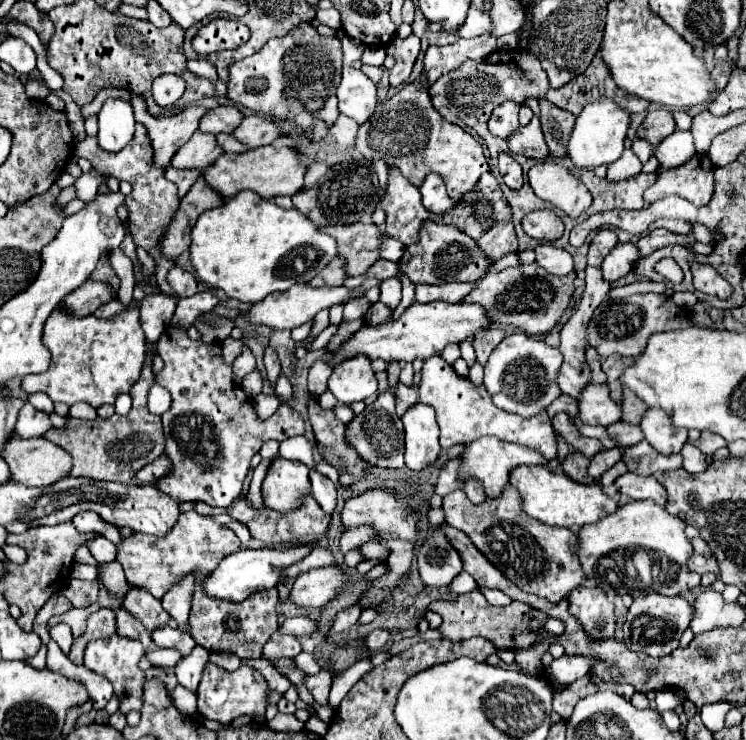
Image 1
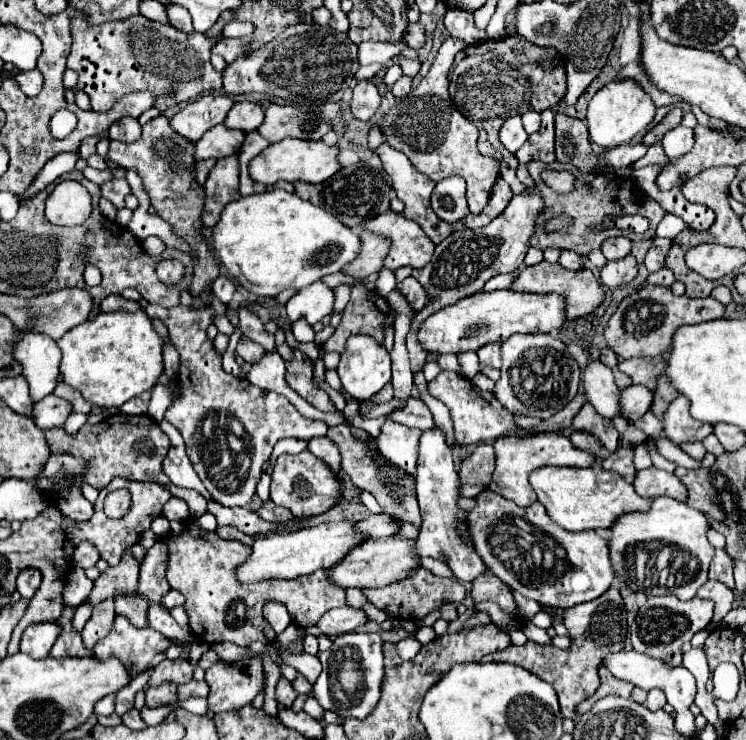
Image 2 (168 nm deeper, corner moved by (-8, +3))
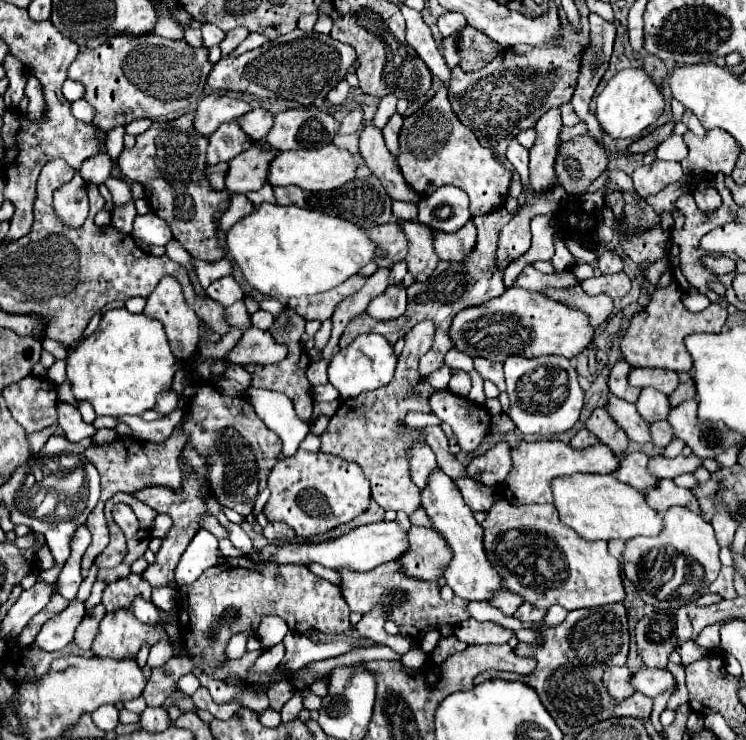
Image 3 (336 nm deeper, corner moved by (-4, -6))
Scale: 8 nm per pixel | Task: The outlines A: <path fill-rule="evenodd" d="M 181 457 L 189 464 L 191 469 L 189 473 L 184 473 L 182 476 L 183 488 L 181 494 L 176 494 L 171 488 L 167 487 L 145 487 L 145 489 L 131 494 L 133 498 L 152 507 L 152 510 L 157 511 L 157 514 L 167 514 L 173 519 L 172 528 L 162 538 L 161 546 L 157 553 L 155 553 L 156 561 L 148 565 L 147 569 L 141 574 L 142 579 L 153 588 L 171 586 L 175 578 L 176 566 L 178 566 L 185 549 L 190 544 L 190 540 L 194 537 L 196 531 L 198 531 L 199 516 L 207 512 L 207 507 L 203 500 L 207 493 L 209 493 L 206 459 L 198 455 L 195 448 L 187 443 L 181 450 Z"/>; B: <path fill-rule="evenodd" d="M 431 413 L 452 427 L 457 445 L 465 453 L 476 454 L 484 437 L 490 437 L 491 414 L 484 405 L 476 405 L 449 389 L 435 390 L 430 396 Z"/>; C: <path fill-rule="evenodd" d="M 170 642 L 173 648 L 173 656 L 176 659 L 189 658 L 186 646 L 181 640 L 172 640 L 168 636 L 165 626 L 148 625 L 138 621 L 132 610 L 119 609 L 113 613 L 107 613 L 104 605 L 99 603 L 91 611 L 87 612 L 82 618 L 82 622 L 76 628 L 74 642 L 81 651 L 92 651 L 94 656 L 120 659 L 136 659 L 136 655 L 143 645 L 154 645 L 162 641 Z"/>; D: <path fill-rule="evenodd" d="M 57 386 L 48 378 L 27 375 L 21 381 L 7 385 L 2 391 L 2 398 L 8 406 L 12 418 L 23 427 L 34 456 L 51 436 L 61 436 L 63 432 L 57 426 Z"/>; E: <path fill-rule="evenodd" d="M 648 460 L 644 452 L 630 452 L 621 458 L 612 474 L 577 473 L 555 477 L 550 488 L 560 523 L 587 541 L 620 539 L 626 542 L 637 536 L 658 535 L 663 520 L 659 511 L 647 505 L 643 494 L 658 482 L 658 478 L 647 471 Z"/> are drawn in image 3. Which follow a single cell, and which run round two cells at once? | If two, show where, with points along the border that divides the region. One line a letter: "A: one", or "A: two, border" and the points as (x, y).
A: one
B: one
C: two, border (107, 613), (99, 622), (98, 631), (91, 644), (91, 648)
D: two, border (56, 424), (50, 424), (40, 430), (27, 434)
E: two, border (611, 474), (627, 483), (642, 492)

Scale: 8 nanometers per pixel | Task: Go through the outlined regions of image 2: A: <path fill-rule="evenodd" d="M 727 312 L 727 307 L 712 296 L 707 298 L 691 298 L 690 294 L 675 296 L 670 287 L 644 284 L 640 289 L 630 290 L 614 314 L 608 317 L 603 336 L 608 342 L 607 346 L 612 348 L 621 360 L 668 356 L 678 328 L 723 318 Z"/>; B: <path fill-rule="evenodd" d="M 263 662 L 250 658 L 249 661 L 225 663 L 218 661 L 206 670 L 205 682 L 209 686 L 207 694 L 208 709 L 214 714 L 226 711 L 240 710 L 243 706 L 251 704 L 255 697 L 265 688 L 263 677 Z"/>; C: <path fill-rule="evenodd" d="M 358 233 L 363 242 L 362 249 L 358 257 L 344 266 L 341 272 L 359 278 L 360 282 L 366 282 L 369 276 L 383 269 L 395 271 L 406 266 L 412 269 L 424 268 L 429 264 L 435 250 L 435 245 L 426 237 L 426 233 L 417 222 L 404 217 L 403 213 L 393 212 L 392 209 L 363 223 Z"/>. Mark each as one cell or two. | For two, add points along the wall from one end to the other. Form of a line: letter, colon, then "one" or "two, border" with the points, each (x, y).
A: one
B: one
C: two, border (362, 228), (386, 235), (390, 239), (390, 249), (383, 260), (383, 268)

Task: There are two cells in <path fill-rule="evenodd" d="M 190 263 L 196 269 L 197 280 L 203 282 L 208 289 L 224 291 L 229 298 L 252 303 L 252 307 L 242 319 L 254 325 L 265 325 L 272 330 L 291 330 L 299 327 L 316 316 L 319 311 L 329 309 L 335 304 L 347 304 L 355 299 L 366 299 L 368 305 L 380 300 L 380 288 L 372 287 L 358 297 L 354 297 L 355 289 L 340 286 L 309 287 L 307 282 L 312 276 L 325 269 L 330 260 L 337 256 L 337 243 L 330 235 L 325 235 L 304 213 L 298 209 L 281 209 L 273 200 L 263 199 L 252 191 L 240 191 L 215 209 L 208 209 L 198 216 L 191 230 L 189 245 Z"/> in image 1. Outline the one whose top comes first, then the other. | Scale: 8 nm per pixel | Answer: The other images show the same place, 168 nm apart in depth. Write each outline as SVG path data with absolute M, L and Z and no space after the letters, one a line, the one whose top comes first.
M244 190L225 200L223 205L208 209L198 216L191 230L189 253L197 280L208 289L219 289L229 298L254 304L265 299L269 293L285 291L296 284L307 284L312 276L325 269L330 260L337 256L337 243L330 235L322 233L298 209L281 209L273 200L263 199L257 193Z
M307 284L292 285L291 289L285 291L278 291L269 293L265 299L258 301L248 309L243 315L242 319L253 323L254 325L265 325L272 330L291 330L299 327L316 316L319 311L329 309L335 304L347 304L349 301L355 299L366 299L368 305L375 304L380 300L380 288L372 287L358 297L354 297L355 289L345 287L343 284L340 286L324 286L324 287L309 287Z

